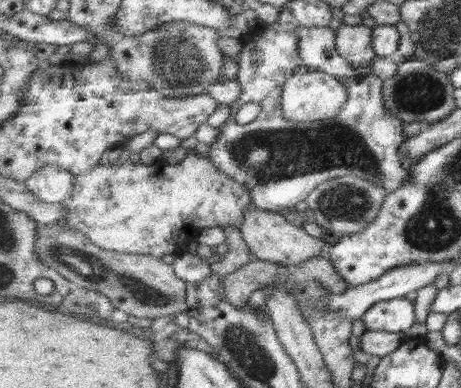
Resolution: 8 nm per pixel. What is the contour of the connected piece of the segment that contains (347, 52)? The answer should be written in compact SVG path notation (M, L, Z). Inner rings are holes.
M363 24L357 26L341 25L336 31L336 47L353 67L371 67L377 54L373 42L373 29Z

